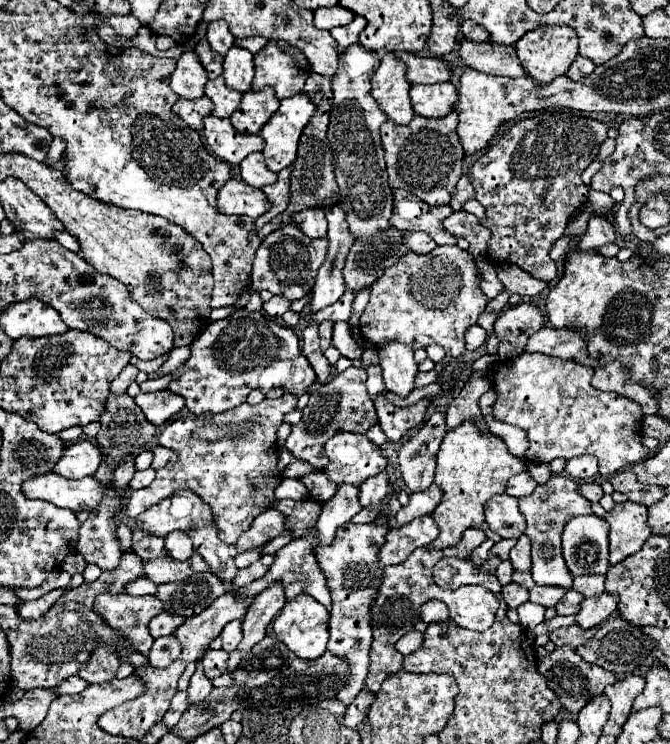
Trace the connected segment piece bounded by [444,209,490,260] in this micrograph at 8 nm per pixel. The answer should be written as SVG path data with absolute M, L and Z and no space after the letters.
M464 209L454 211L444 221L444 229L448 229L456 237L464 237L469 243L468 251L474 259L485 259L488 254L488 243L490 243L490 231L472 213Z

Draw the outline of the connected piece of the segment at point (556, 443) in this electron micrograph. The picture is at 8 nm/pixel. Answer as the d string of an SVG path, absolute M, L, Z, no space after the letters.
M522 353L514 359L502 359L492 363L488 369L488 379L492 389L496 391L496 403L492 405L492 417L504 421L508 425L516 425L526 431L528 449L524 459L530 463L550 463L552 459L572 459L580 455L594 455L598 459L598 473L612 475L626 465L640 463L650 453L648 447L642 445L640 423L644 419L640 403L612 393L612 391L598 391L592 387L594 369L580 365L576 361L564 361L560 357L544 355L544 353Z

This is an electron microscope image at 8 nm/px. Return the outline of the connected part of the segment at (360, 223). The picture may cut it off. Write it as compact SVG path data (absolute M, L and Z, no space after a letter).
M354 43L340 53L340 65L332 81L334 101L328 125L328 145L332 151L332 167L340 187L340 207L346 213L350 235L354 241L390 231L392 189L388 185L384 147L380 143L380 127L388 119L370 95L370 79L380 65L380 55Z

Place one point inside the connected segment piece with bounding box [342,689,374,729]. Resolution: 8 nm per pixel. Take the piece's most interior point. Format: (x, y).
(357, 710)

